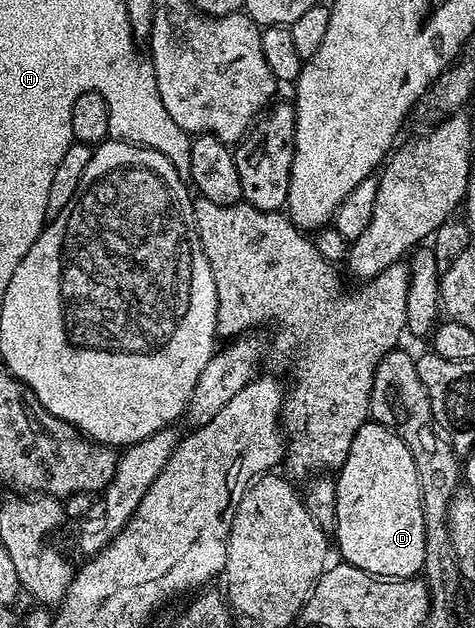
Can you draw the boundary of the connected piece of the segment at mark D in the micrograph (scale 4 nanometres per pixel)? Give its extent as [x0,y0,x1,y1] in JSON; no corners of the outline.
[333,420,425,580]

